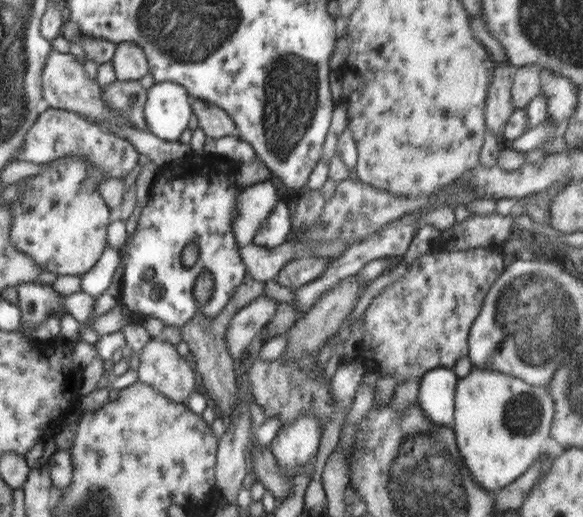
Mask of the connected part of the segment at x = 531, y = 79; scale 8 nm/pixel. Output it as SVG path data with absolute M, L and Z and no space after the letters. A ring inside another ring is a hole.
M523 65L517 67L512 75L511 105L515 109L524 109L539 93L541 87L542 68L539 65Z

